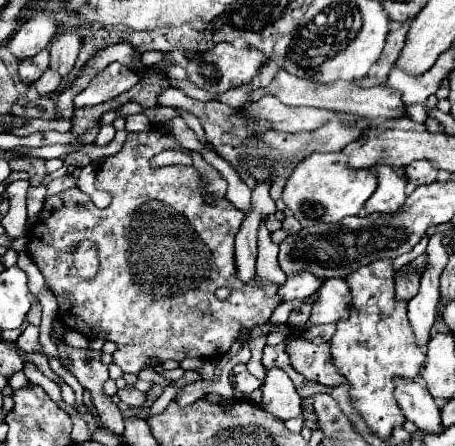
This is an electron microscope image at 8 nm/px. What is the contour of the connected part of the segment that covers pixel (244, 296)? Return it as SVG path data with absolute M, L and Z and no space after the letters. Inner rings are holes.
M161 127L145 133L129 133L123 149L99 165L95 187L111 193L113 199L107 209L97 209L89 197L85 201L85 195L78 187L63 191L59 197L63 204L68 202L69 205L55 209L49 219L41 219L29 229L27 251L43 273L47 287L57 297L57 319L67 329L75 329L87 339L113 341L117 345L113 363L125 373L137 375L141 369L151 367L151 359L163 363L167 359L211 359L225 355L237 341L241 329L255 329L271 319L273 309L283 301L277 293L279 285L263 285L257 279L243 283L237 277L235 235L243 221L243 211L227 201L227 181L201 157L201 153L185 151L175 137ZM165 149L189 153L193 165L151 169L151 155ZM207 197L213 197L215 201L207 203ZM73 245L77 249L75 253L69 253ZM219 287L231 289L231 295L225 301L215 297Z

